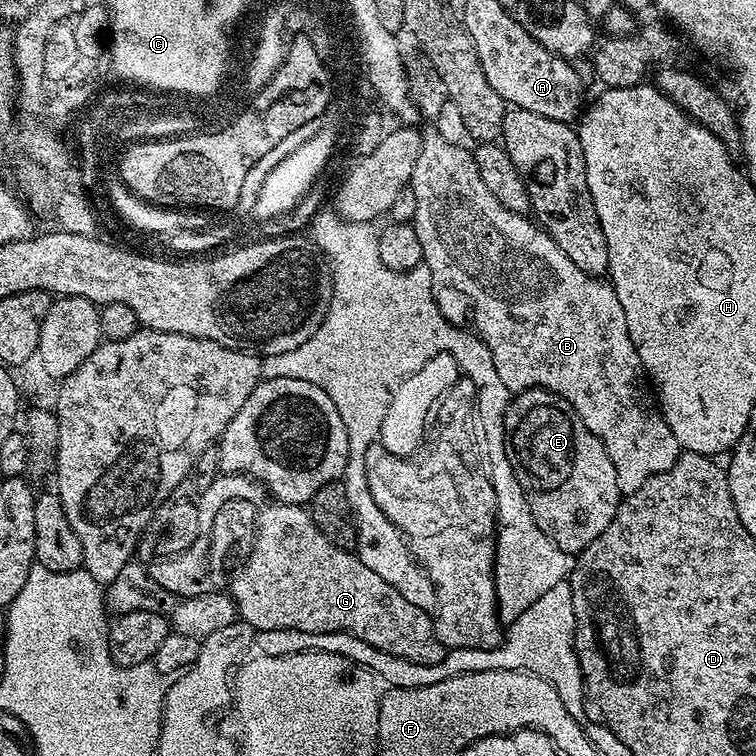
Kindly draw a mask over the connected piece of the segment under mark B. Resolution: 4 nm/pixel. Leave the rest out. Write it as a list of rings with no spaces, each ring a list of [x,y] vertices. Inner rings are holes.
[[[425,135],[420,142],[420,153],[414,162],[410,181],[410,190],[414,194],[414,206],[416,207],[410,223],[415,228],[418,242],[424,251],[422,264],[423,267],[430,270],[432,295],[436,297],[437,306],[445,316],[457,318],[456,316],[467,314],[469,304],[472,307],[472,320],[476,323],[475,335],[479,336],[484,341],[484,345],[491,350],[494,366],[498,369],[498,375],[502,378],[503,384],[508,387],[509,393],[525,392],[527,388],[545,388],[548,392],[558,394],[566,402],[570,402],[578,418],[586,422],[586,430],[590,430],[590,434],[597,436],[602,446],[606,446],[606,454],[610,454],[610,462],[614,462],[621,493],[627,494],[638,490],[638,486],[642,486],[642,482],[646,482],[654,474],[662,474],[662,470],[670,470],[670,466],[674,466],[674,462],[682,455],[682,449],[678,438],[674,438],[670,426],[664,420],[664,413],[658,407],[658,400],[653,389],[649,385],[648,388],[644,385],[644,380],[646,381],[644,363],[638,358],[638,350],[634,350],[634,342],[630,342],[626,313],[622,310],[622,302],[618,302],[618,294],[612,289],[607,279],[586,274],[586,270],[578,270],[578,266],[574,266],[574,262],[570,262],[566,254],[562,254],[560,247],[548,237],[547,232],[533,223],[527,215],[512,213],[504,209],[499,204],[498,198],[490,194],[486,182],[482,182],[482,174],[478,174],[475,155],[469,149],[467,152],[466,149],[464,144],[451,144],[440,135]],[[523,280],[524,288],[516,288],[516,284],[522,283]]]

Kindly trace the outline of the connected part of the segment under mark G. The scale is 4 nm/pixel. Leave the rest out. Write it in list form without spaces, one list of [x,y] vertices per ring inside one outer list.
[[[265,503],[254,517],[251,544],[252,553],[230,587],[239,619],[251,628],[353,632],[386,654],[419,664],[442,662],[446,649],[433,617],[406,602],[390,582],[368,569],[355,551],[330,542],[312,521],[307,507]]]

